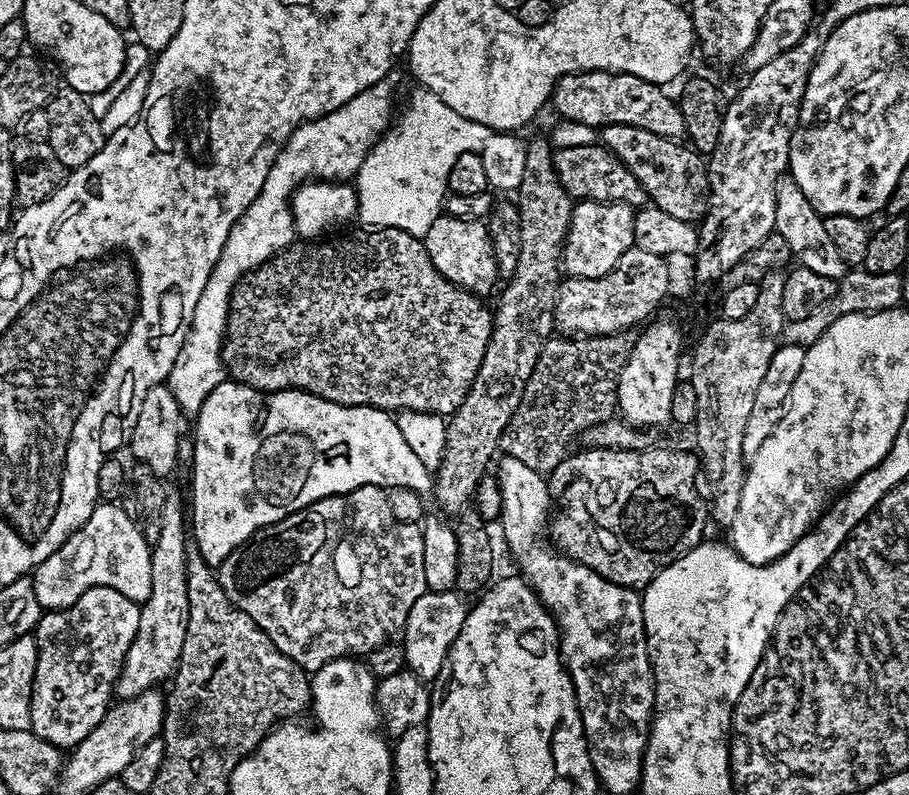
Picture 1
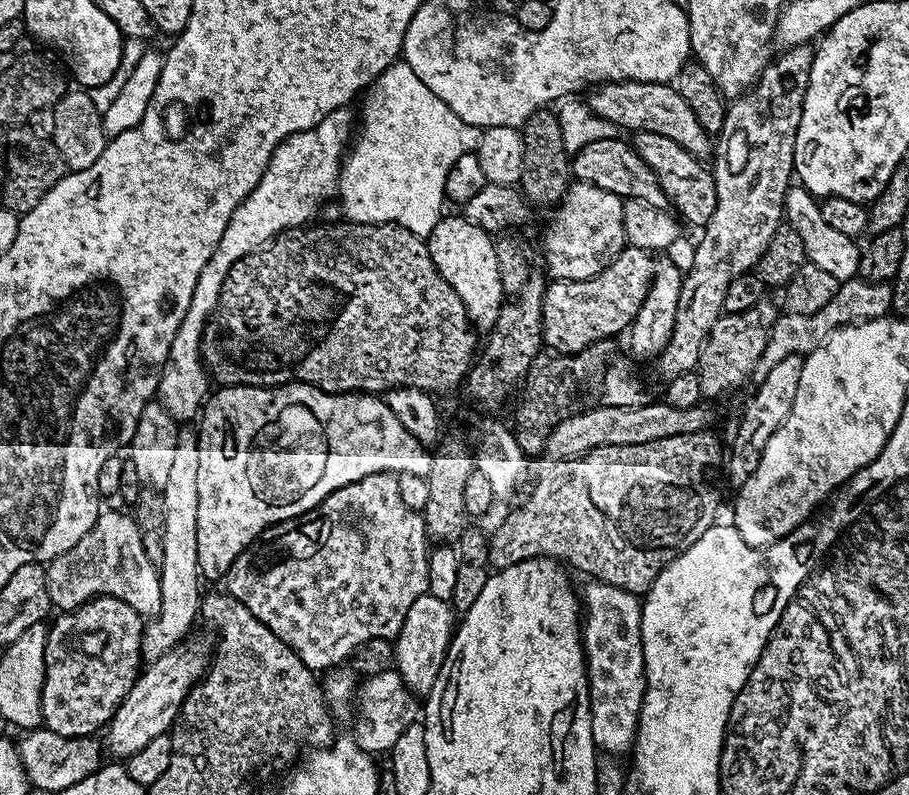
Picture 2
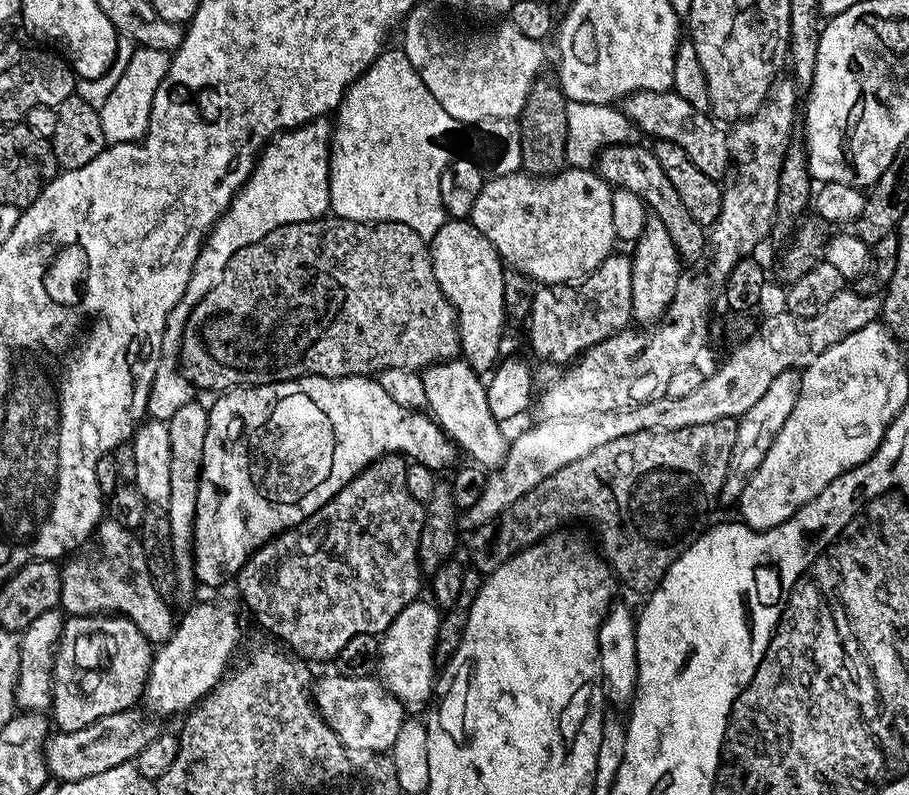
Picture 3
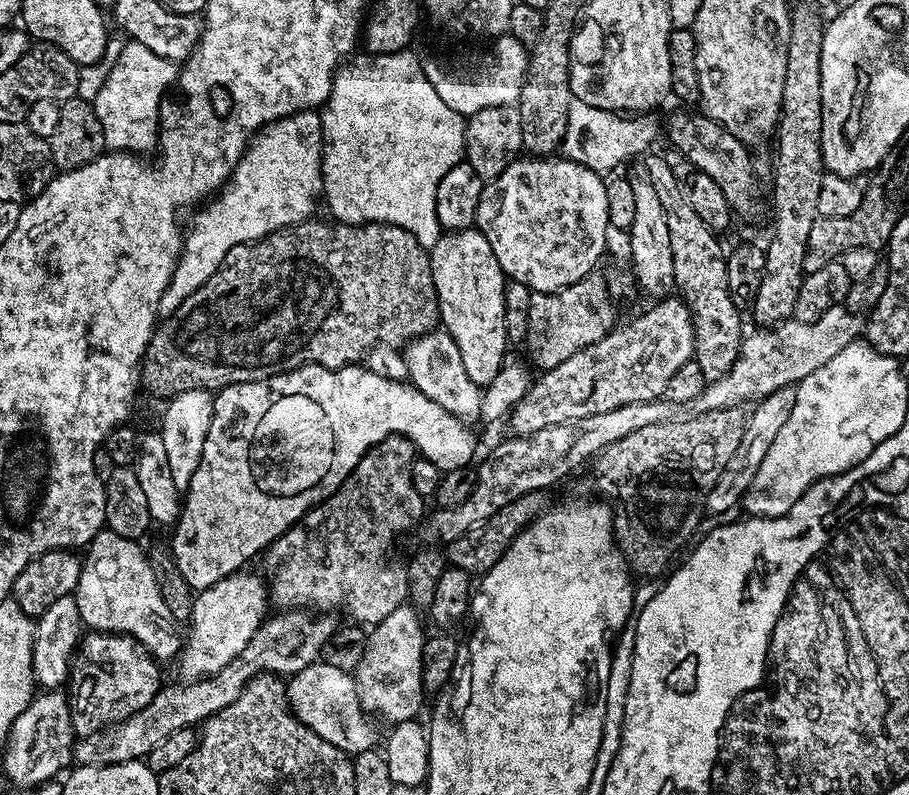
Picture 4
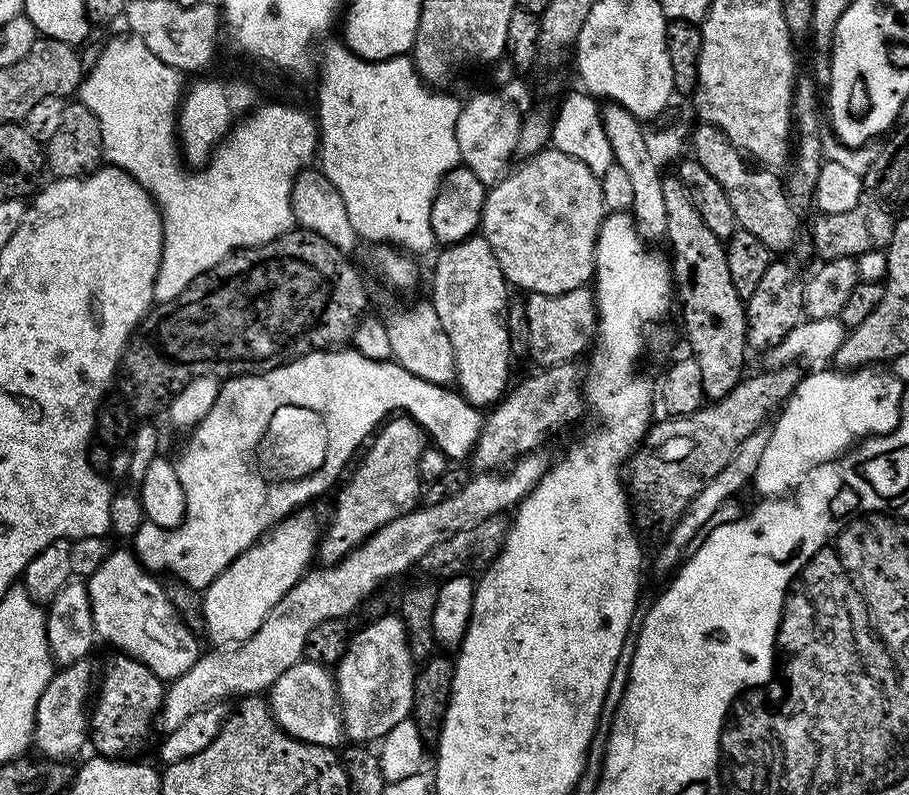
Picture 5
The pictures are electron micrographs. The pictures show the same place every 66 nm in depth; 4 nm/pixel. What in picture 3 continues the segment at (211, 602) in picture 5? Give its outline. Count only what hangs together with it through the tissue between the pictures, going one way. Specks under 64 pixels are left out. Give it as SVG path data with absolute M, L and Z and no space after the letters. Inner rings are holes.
M196 604L184 617L179 617L178 623L172 629L172 637L155 649L152 658L152 669L148 675L148 685L144 688L143 703L149 704L155 715L172 716L175 712L194 708L209 692L215 689L225 675L224 667L240 640L240 620L236 612L228 604Z

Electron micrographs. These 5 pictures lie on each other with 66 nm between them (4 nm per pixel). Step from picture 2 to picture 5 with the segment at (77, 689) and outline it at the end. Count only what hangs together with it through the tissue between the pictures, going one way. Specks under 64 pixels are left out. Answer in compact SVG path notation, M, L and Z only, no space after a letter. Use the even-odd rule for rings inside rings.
M123 654L112 655L116 656L110 657L109 660L106 661L104 664L104 677L102 677L101 680L99 677L98 687L95 689L94 692L95 700L90 708L90 744L93 744L93 746L96 747L95 751L105 758L120 758L123 757L123 752L128 752L131 750L131 748L138 747L139 744L147 738L148 731L151 730L152 724L154 728L154 721L157 719L157 717L159 717L160 707L164 704L164 693L166 691L166 684L165 681L159 680L159 678L157 678L156 675L153 674L153 672L151 672L151 670L149 670L148 667L144 665L142 661L135 660L133 656L126 656Z

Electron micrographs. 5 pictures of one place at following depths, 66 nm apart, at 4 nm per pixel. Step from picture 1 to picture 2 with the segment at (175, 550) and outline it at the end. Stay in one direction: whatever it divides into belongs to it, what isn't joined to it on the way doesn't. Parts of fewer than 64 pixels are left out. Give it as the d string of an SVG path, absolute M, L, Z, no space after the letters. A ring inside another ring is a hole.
M191 427L180 428L178 446L174 446L174 459L166 486L162 490L166 510L166 538L162 542L160 573L160 610L145 623L140 654L145 661L162 658L169 650L185 639L192 623L200 616L202 577L198 562L198 436Z

